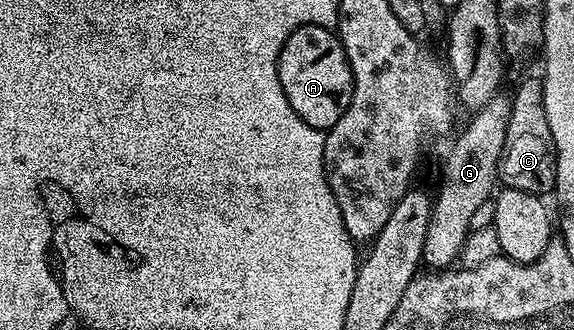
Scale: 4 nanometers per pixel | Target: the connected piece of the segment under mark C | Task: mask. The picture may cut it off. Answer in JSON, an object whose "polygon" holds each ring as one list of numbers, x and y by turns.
{"polygon":[[539,76,526,78,511,98,512,110,506,127,504,155,500,158,499,180,510,189,551,194,556,188,556,148,546,119,543,80]]}

